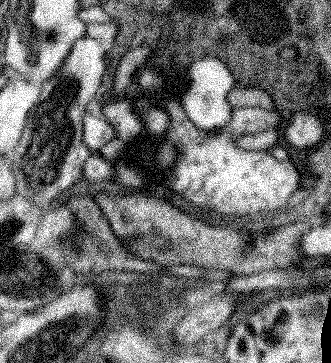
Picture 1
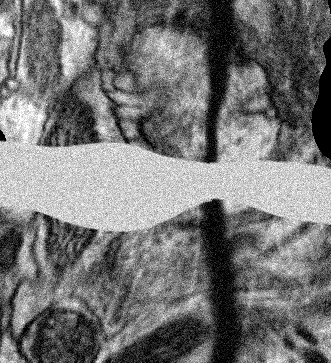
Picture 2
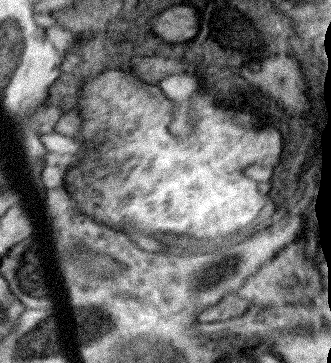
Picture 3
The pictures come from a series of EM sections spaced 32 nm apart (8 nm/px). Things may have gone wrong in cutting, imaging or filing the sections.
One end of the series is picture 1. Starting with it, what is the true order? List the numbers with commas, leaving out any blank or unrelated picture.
1, 2, 3

